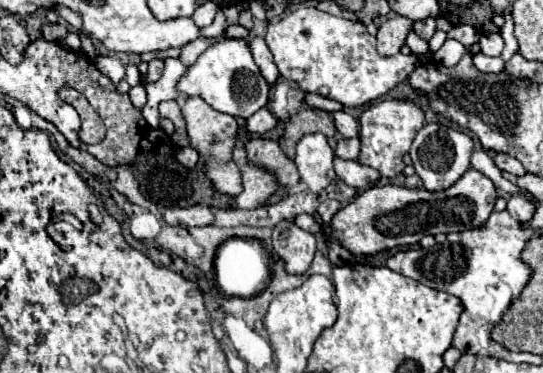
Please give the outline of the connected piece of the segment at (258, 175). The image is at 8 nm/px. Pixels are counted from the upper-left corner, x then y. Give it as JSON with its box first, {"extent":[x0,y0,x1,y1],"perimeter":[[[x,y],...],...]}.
{"extent":[234,146,278,210],"perimeter":[[[242,146],[234,148],[234,160],[240,166],[242,180],[244,180],[244,192],[240,196],[236,196],[236,206],[252,210],[252,208],[258,208],[262,204],[268,204],[268,198],[278,188],[276,178],[272,178],[272,174],[268,174],[266,170],[248,166],[246,152]]]}

